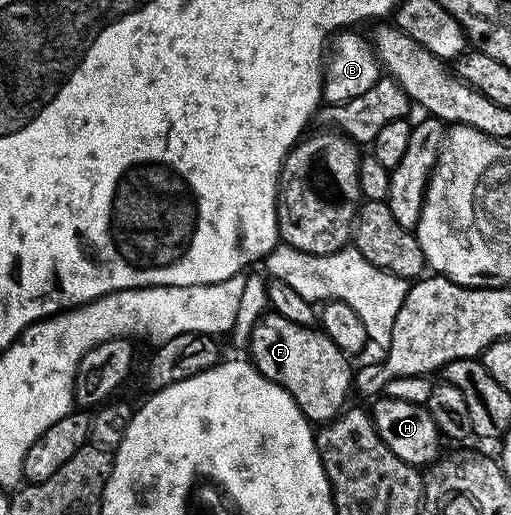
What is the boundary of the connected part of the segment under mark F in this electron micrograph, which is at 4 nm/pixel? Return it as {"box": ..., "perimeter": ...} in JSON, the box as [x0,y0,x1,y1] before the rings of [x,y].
{"box":[247,310,354,426],"perimeter":[[[269,310],[255,322],[247,343],[248,350],[253,367],[258,368],[271,382],[283,386],[283,390],[287,390],[287,394],[295,398],[302,414],[314,425],[320,426],[327,420],[333,420],[346,407],[345,399],[348,398],[349,392],[351,396],[353,388],[354,369],[349,368],[350,357],[342,352],[339,346],[335,346],[335,342],[331,342],[324,330],[287,322],[287,318],[280,316],[276,310]]]}

